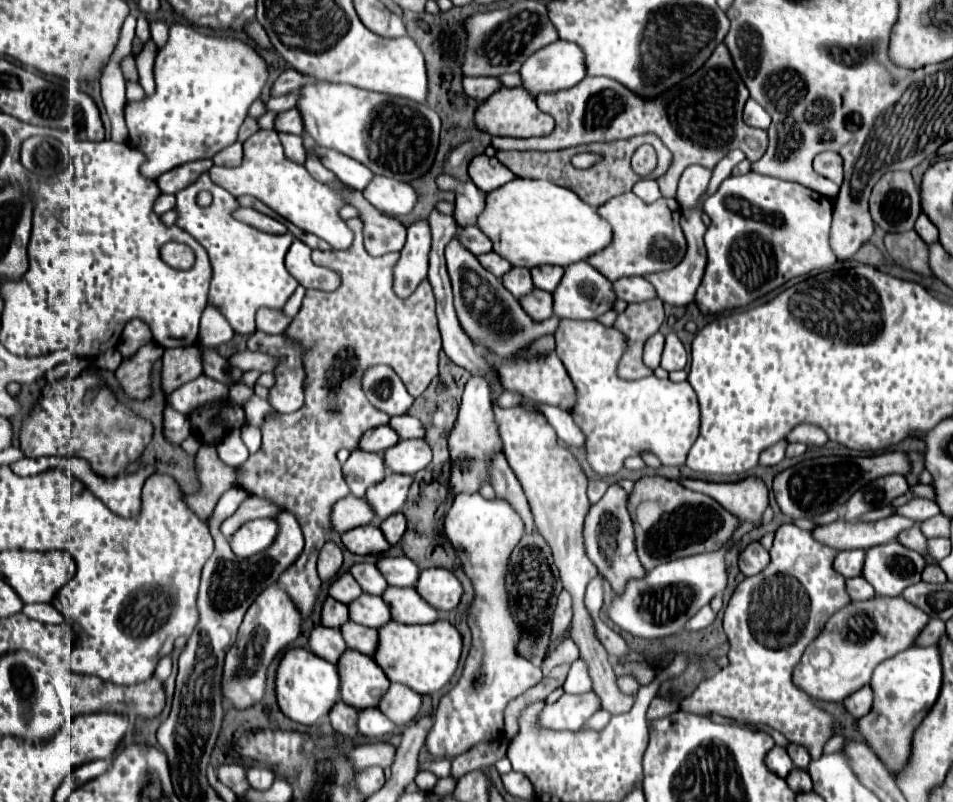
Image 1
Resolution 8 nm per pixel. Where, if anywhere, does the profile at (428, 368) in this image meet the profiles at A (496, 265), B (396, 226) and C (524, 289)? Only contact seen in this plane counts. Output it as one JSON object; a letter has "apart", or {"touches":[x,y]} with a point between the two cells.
{"A":"apart","B":{"touches":[364,245]},"C":"apart"}

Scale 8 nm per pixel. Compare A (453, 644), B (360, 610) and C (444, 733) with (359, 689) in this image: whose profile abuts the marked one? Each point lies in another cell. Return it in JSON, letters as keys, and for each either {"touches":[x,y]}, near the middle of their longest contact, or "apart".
{"A":{"touches":[381,668]},"B":"apart","C":"apart"}

